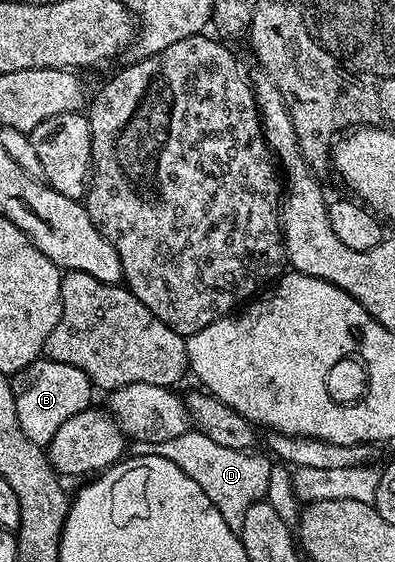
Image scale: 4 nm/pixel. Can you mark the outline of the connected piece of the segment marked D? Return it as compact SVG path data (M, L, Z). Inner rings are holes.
M199 431L183 433L178 435L178 439L166 439L166 443L155 445L154 451L162 459L170 459L170 463L182 467L182 471L186 471L202 491L206 491L206 499L218 507L222 519L226 519L226 527L234 531L242 527L246 507L265 500L273 462L267 456L259 457L259 452L233 451L231 447L214 443L214 439L206 439L206 435Z

